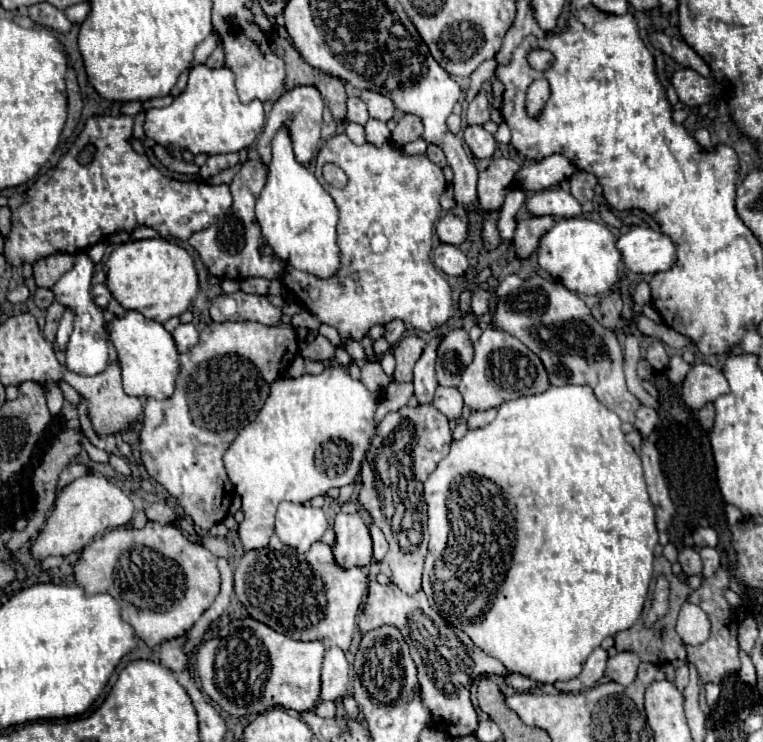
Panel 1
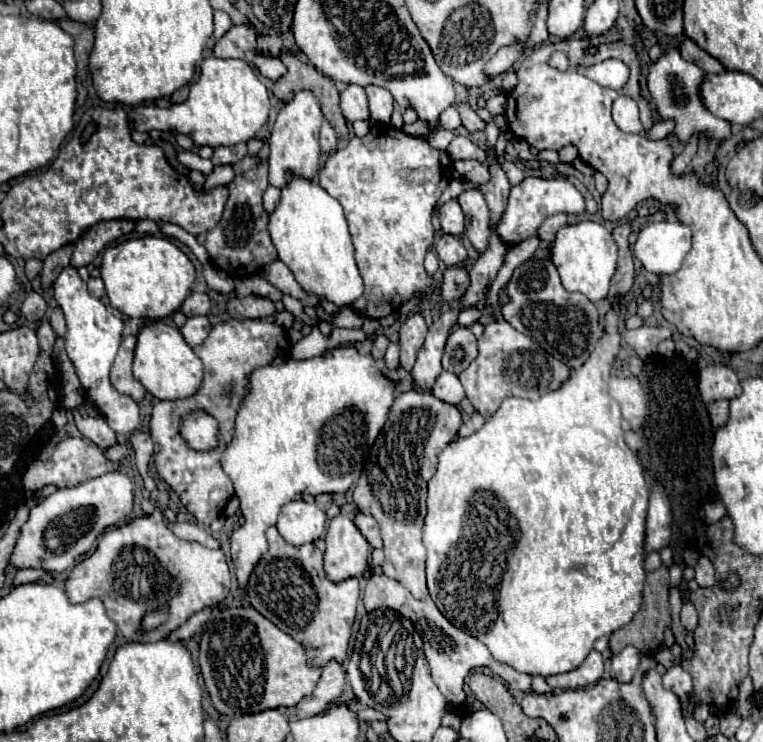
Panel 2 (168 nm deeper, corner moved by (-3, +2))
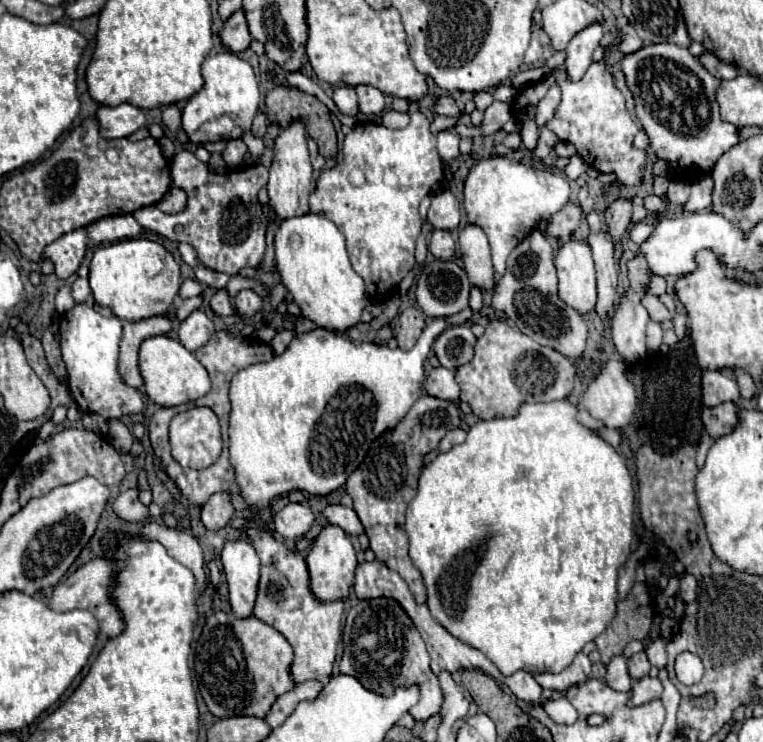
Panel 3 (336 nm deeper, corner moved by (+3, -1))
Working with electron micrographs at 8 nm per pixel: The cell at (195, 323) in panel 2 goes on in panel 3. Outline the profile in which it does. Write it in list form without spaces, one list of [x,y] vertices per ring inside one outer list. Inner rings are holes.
[[[193,311],[181,325],[179,325],[179,341],[189,349],[195,351],[209,341],[215,333],[213,321],[203,311]]]

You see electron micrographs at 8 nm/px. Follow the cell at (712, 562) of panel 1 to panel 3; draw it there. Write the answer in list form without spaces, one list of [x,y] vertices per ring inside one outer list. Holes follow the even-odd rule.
[[[683,575],[683,579],[681,579],[681,587],[679,587],[679,595],[681,595],[681,599],[685,601],[685,603],[691,603],[691,601],[695,601],[695,597],[697,597],[697,579],[693,577],[693,575]]]

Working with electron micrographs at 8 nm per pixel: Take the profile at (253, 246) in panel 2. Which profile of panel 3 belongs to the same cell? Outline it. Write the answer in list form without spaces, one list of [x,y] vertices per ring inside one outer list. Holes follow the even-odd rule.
[[[181,151],[171,161],[171,183],[187,193],[187,209],[171,215],[151,205],[138,209],[133,216],[146,230],[158,232],[177,243],[189,243],[203,267],[235,275],[243,267],[257,267],[265,255],[267,221],[257,193],[267,183],[267,177],[269,171],[263,165],[249,165],[219,175],[209,171],[191,151]]]

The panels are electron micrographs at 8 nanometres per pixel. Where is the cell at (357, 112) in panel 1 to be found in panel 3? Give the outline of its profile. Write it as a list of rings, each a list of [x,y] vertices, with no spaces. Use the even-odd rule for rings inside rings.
[[[341,85],[341,87],[335,87],[335,91],[333,91],[333,101],[335,101],[337,109],[339,109],[343,115],[357,117],[359,121],[363,121],[363,117],[365,117],[365,115],[359,111],[355,87],[351,87],[351,85]]]

